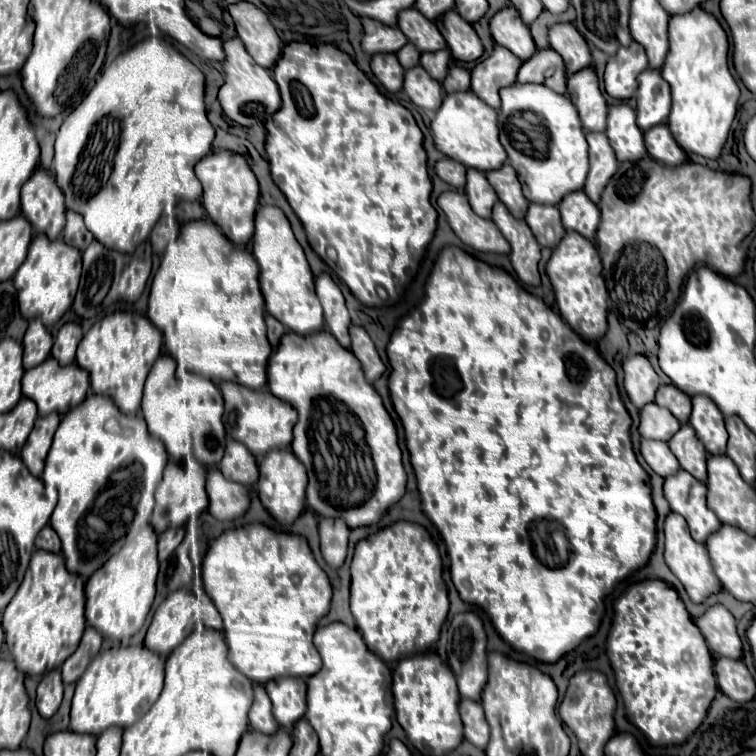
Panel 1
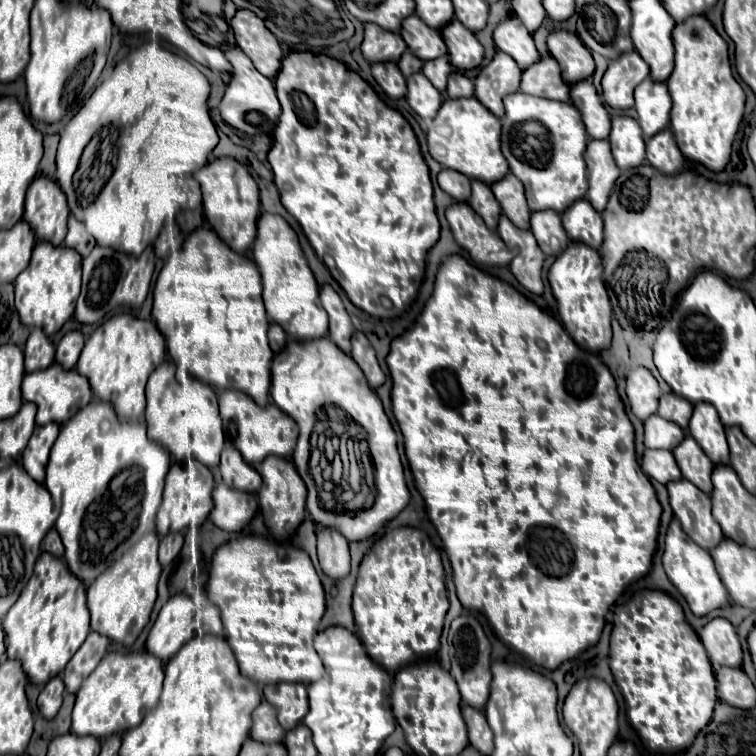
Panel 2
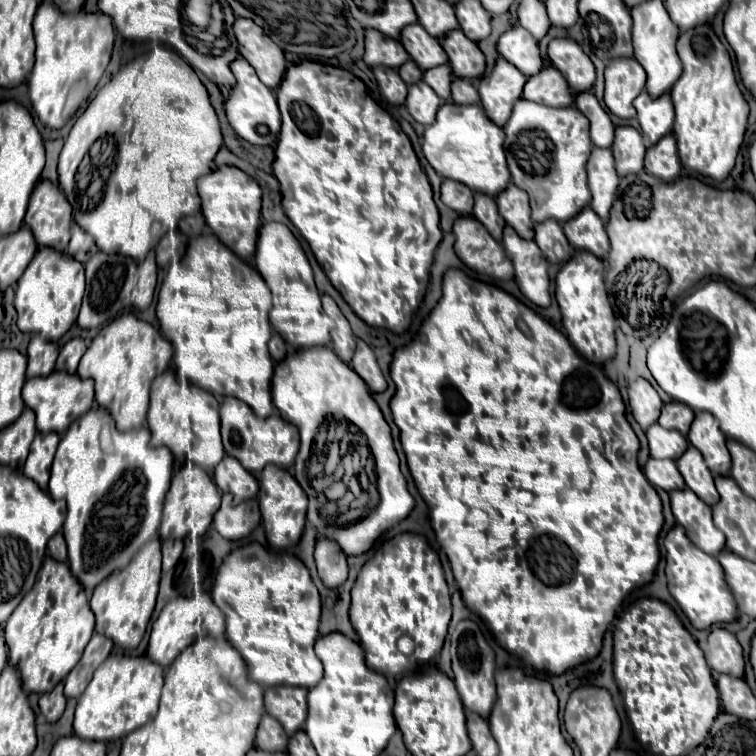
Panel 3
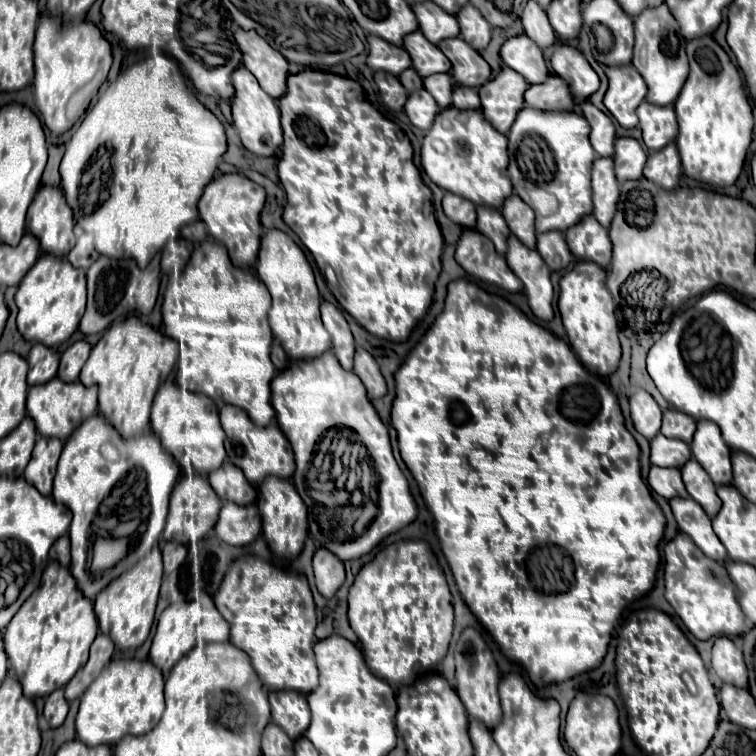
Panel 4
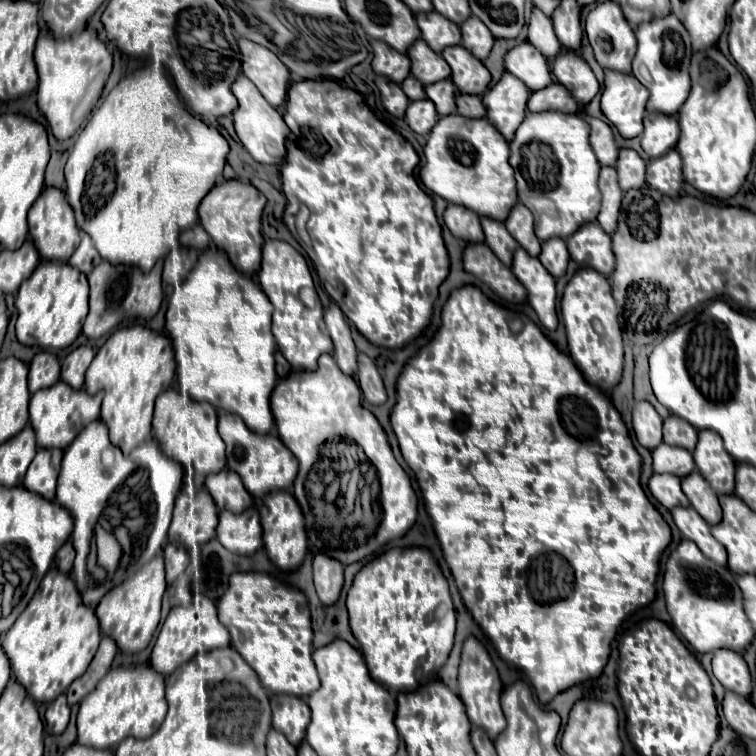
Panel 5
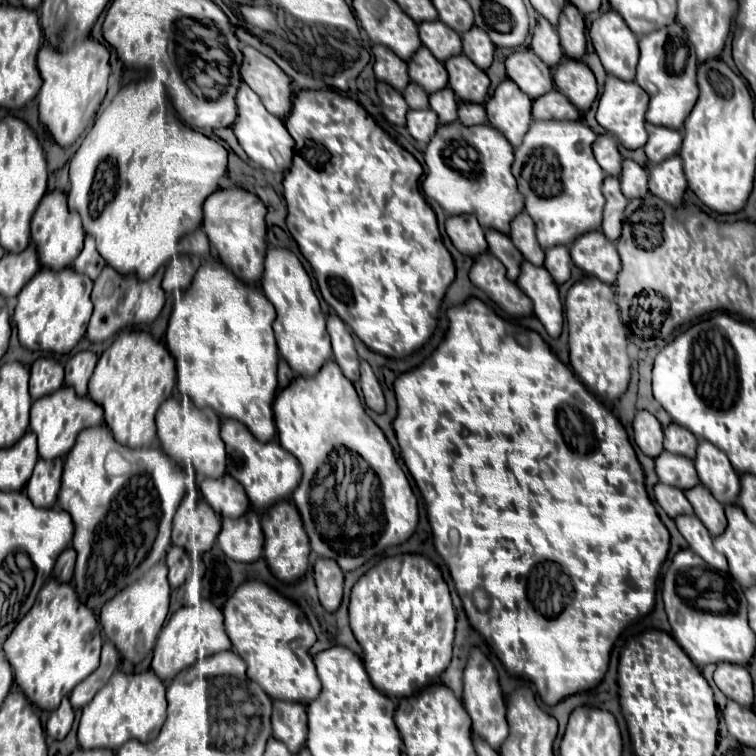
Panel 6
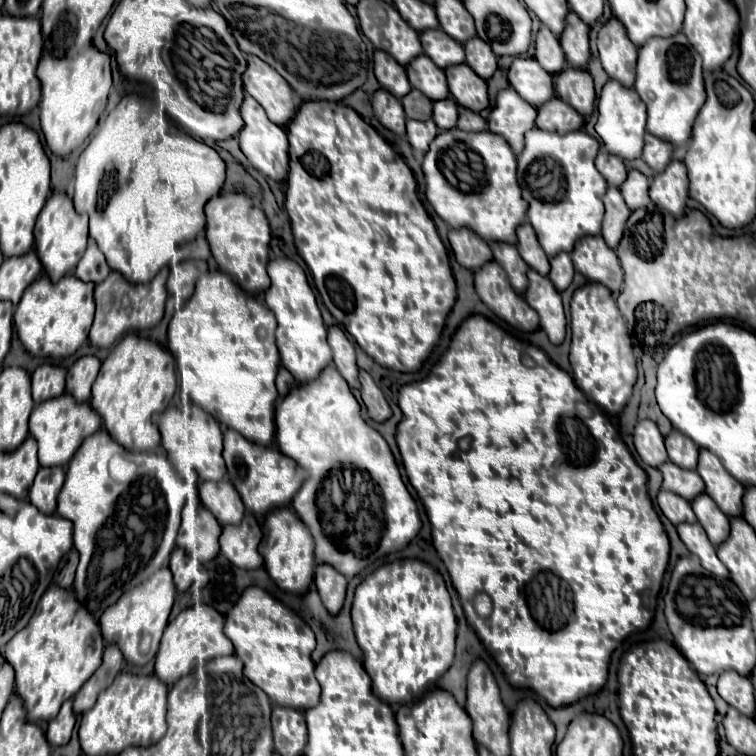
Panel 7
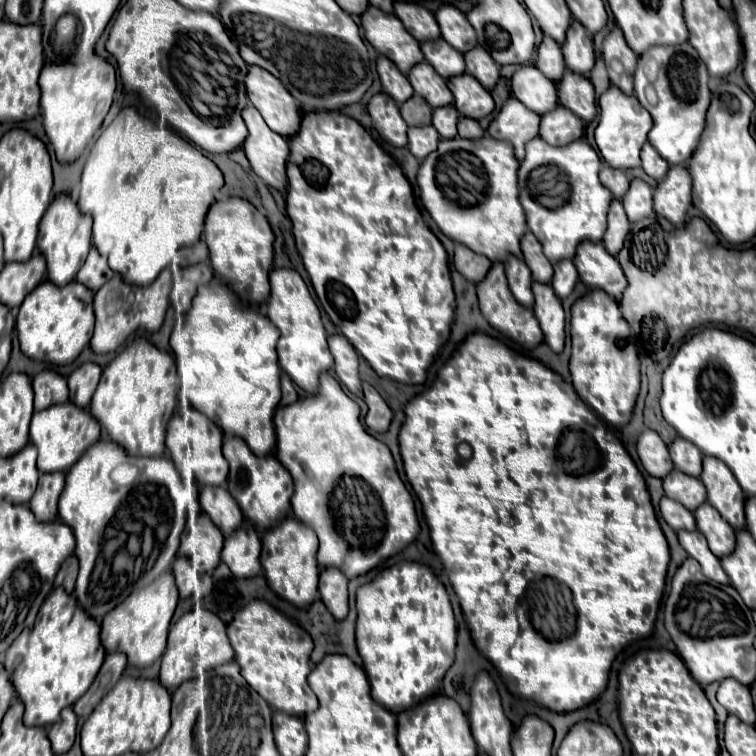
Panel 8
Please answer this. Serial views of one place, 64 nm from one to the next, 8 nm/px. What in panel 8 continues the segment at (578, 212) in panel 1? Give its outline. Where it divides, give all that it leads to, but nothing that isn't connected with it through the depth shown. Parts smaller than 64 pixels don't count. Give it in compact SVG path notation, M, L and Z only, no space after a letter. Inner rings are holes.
M584 240L584 244L576 248L574 266L580 274L580 280L586 286L602 288L612 298L620 300L628 282L626 282L626 276L622 274L618 260L606 250L602 242Z

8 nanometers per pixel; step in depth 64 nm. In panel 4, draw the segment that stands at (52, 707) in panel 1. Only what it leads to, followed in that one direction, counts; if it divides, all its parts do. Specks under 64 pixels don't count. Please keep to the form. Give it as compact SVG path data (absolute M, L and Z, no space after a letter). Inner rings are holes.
M58 688L56 692L44 698L44 718L52 728L58 728L68 714L68 700L64 698L64 690Z

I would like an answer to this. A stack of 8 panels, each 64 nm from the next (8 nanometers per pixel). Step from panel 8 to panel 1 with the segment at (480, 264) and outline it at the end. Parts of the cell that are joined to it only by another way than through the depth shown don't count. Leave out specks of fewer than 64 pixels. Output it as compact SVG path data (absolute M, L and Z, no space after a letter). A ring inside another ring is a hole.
M442 156L442 158L436 162L434 168L436 168L436 174L438 174L444 182L452 184L452 188L464 190L464 186L466 186L466 168L464 168L464 164L460 164L460 162L456 162L456 160L448 158L448 156Z

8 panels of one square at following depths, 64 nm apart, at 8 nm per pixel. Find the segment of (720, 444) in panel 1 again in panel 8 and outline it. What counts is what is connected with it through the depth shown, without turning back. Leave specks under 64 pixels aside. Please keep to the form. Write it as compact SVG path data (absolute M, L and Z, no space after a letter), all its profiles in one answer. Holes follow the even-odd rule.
M714 456L702 458L702 474L700 480L706 486L708 502L720 512L724 520L732 524L732 528L744 528L744 492L740 492L740 484L736 484L736 478L720 460Z

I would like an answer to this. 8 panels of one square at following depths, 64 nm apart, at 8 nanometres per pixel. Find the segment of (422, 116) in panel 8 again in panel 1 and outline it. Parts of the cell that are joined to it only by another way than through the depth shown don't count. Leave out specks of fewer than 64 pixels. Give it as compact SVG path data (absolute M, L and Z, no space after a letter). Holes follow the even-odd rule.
M404 44L398 52L396 52L396 56L398 56L398 60L400 60L400 64L404 66L404 68L412 68L412 64L418 64L420 62L420 50L414 46L414 44Z

